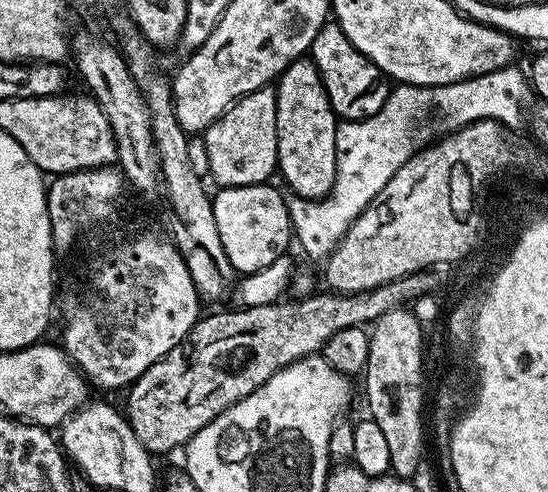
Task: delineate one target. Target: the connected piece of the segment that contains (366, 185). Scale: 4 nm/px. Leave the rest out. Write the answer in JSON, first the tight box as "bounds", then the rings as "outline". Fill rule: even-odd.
{"bounds":[287,66,529,261],"outline":[[[518,66],[502,67],[493,73],[478,75],[465,81],[457,81],[440,87],[414,87],[408,83],[392,86],[387,92],[385,105],[373,113],[373,117],[364,119],[349,119],[337,126],[337,173],[331,186],[331,191],[323,199],[292,198],[287,208],[291,214],[291,229],[297,243],[303,246],[303,251],[311,259],[326,261],[333,253],[333,249],[345,237],[349,225],[353,225],[355,218],[366,209],[369,201],[389,185],[389,177],[405,165],[415,154],[419,143],[419,130],[430,121],[431,115],[451,115],[451,127],[458,129],[467,123],[476,123],[482,119],[491,119],[494,123],[502,123],[508,129],[522,124],[525,119],[525,104],[528,102],[529,79],[526,74],[518,71]]]}

